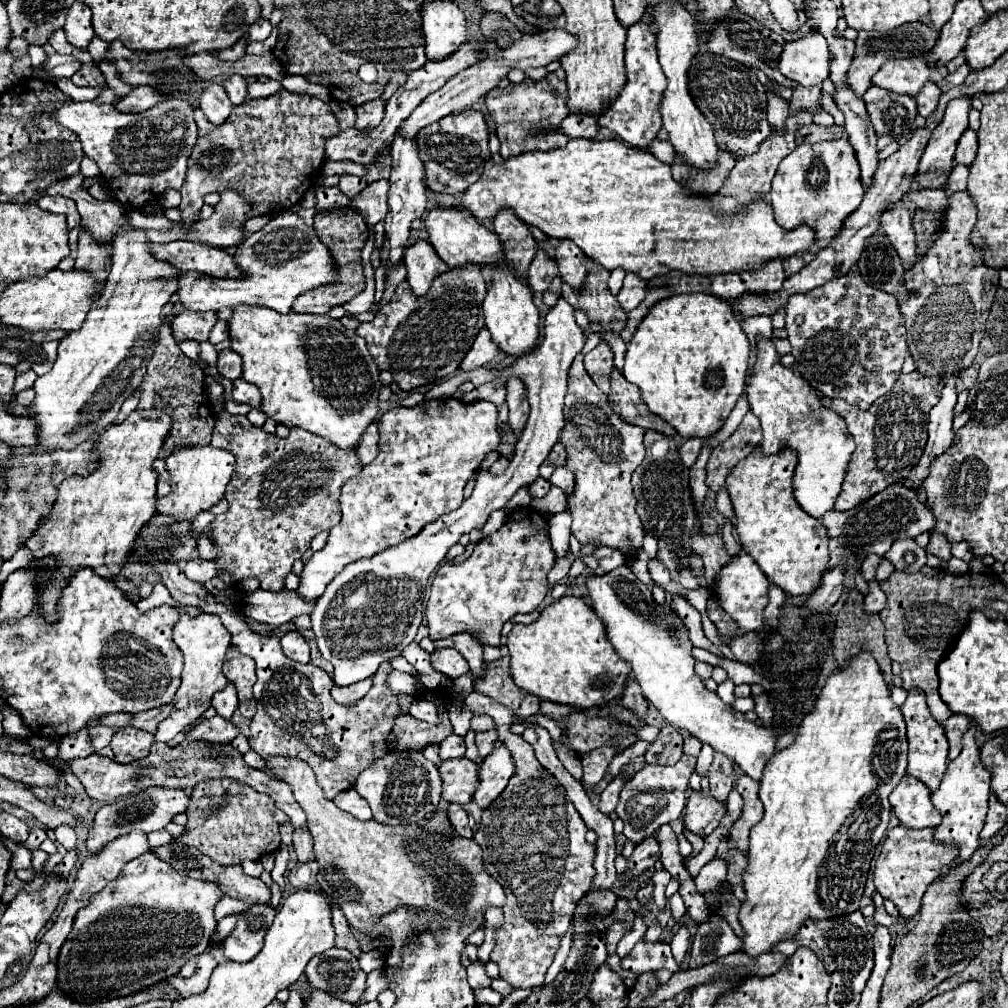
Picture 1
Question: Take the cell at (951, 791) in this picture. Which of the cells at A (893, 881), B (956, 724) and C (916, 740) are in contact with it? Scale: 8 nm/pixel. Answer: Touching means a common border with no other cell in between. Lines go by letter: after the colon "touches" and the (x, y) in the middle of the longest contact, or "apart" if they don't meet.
A: touches (947, 844)
B: touches (961, 743)
C: touches (942, 778)

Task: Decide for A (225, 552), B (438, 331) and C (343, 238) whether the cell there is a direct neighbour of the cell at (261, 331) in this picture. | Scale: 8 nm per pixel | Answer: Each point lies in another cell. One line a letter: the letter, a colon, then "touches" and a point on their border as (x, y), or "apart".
A: touches (322, 437)
B: touches (368, 349)
C: touches (308, 313)

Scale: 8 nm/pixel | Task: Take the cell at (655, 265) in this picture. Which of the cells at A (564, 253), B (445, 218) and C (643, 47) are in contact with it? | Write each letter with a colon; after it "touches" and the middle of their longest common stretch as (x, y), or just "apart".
A: touches (576, 245)
B: touches (471, 214)
C: touches (630, 144)

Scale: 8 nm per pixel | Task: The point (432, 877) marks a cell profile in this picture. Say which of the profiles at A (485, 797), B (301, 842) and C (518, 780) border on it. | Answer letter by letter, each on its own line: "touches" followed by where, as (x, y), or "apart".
A: apart
B: touches (313, 843)
C: touches (488, 871)

